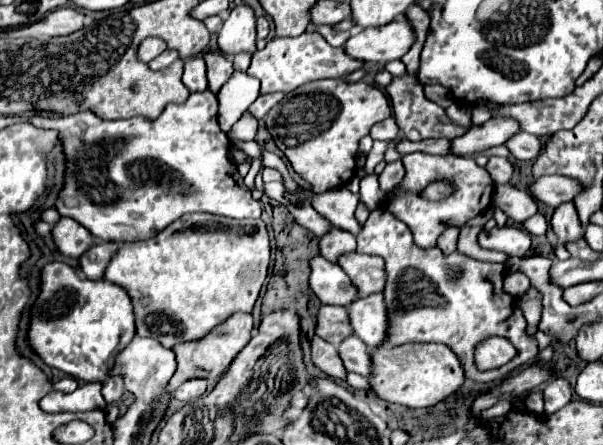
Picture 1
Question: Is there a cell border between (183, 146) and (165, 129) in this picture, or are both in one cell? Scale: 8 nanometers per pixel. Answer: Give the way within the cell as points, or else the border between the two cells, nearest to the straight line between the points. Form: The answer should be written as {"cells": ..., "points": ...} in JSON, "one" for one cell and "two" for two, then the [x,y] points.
{"cells":"one","points":[[178,134]]}

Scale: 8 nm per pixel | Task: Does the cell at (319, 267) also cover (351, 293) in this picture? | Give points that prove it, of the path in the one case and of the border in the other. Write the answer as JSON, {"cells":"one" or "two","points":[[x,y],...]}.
{"cells":"one","points":[[333,286]]}

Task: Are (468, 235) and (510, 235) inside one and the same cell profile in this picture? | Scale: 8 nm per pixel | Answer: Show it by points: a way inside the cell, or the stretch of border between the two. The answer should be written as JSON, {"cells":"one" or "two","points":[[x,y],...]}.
{"cells":"two","points":[[483,229],[477,238],[478,245],[485,250],[504,252],[510,257]]}

